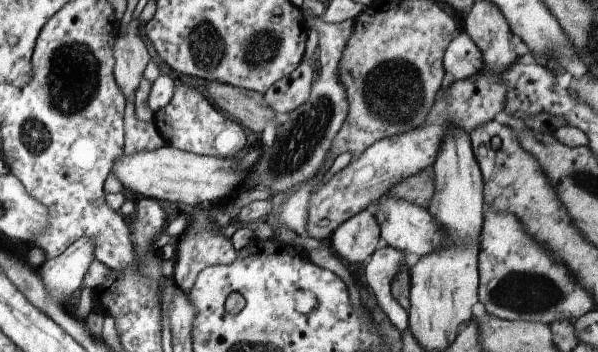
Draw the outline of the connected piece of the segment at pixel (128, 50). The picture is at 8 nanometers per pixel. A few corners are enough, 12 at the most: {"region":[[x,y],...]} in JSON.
{"region":[[132,19],[116,39],[114,77],[127,98],[151,60]]}

